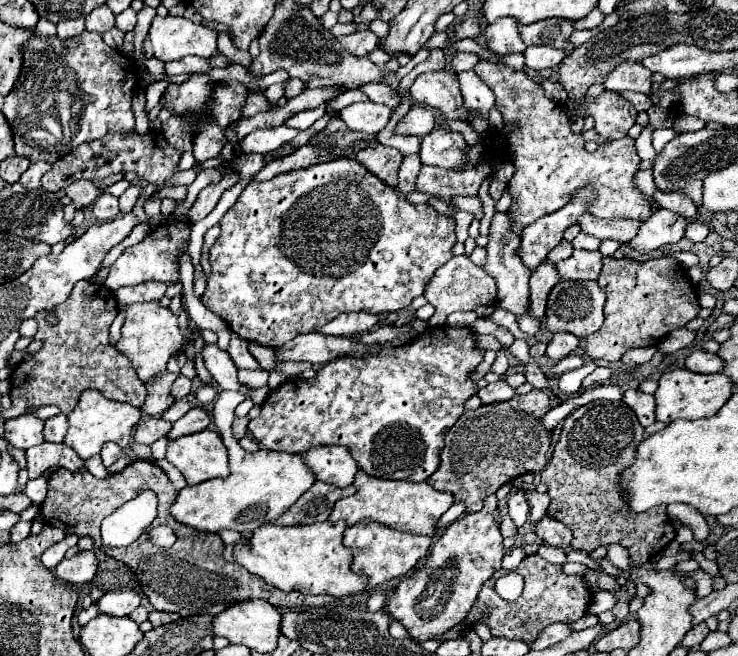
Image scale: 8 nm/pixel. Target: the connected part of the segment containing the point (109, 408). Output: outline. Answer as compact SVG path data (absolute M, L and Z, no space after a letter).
M84 390L76 408L68 414L68 432L64 436L64 444L70 446L82 460L98 454L104 442L116 442L120 448L126 448L132 428L138 424L140 416L142 414L136 406L108 400L98 390Z

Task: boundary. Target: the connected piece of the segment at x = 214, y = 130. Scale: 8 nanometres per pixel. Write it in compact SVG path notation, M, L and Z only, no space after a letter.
M204 122L204 126L200 126L200 134L196 134L192 154L198 162L206 162L210 158L216 158L224 144L224 128L216 126L214 122Z

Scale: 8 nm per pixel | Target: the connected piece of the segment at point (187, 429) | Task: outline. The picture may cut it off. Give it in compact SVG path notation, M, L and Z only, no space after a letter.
M196 406L192 410L188 410L180 420L174 422L172 430L168 432L168 438L174 440L174 438L180 438L180 436L186 436L186 434L194 434L194 432L200 432L204 428L208 428L210 424L210 416L204 408Z

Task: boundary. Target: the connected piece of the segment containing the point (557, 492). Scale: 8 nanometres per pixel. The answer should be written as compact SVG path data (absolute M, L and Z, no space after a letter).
M622 400L588 402L564 420L560 440L554 446L552 460L540 472L540 480L548 486L548 516L572 530L574 550L592 552L598 546L620 544L628 550L630 566L638 566L654 558L674 540L674 524L668 524L666 505L636 514L630 512L630 504L620 490L620 474L634 464L642 436L644 428L634 410Z

